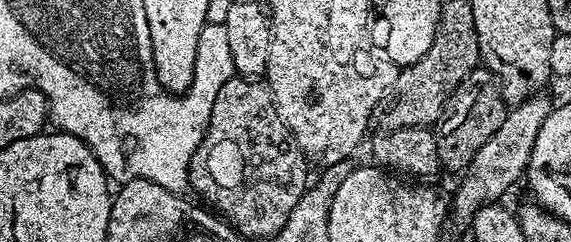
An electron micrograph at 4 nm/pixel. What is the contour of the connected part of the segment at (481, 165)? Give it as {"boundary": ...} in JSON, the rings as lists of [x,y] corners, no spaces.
{"boundary":[[[537,94],[521,104],[509,107],[505,114],[505,120],[498,130],[494,131],[490,140],[474,155],[474,158],[463,173],[464,181],[460,184],[456,196],[454,192],[454,212],[465,218],[476,215],[479,208],[485,204],[499,201],[500,195],[511,184],[521,182],[527,173],[531,151],[534,150],[534,142],[542,124],[553,109],[552,101],[547,95]]]}

